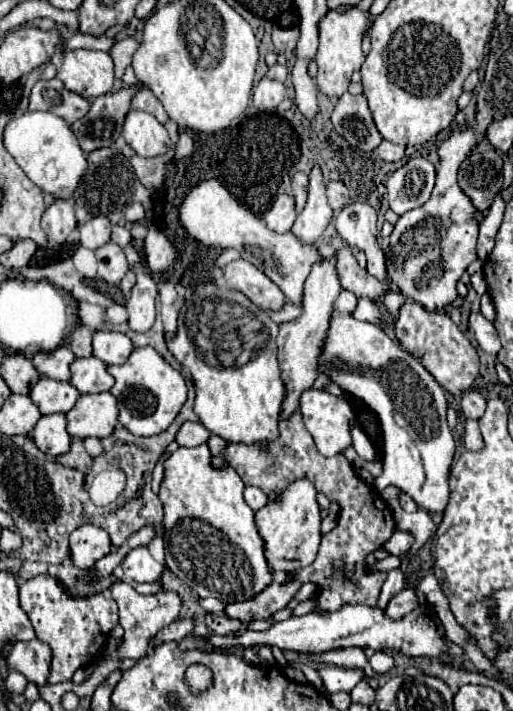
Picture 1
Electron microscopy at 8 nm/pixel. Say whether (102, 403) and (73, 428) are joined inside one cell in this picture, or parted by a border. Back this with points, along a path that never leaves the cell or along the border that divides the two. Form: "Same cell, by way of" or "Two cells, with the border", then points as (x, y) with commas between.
Same cell, by way of (94, 425)

